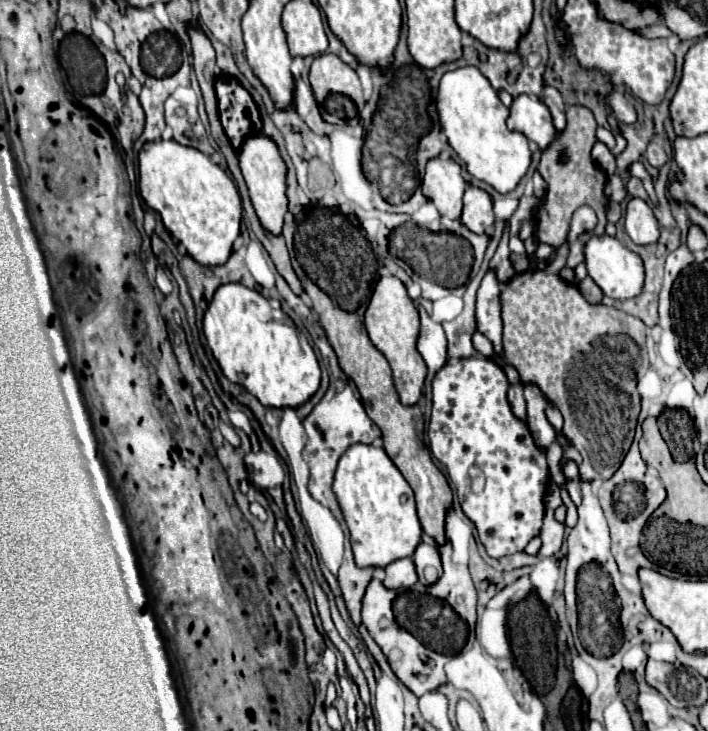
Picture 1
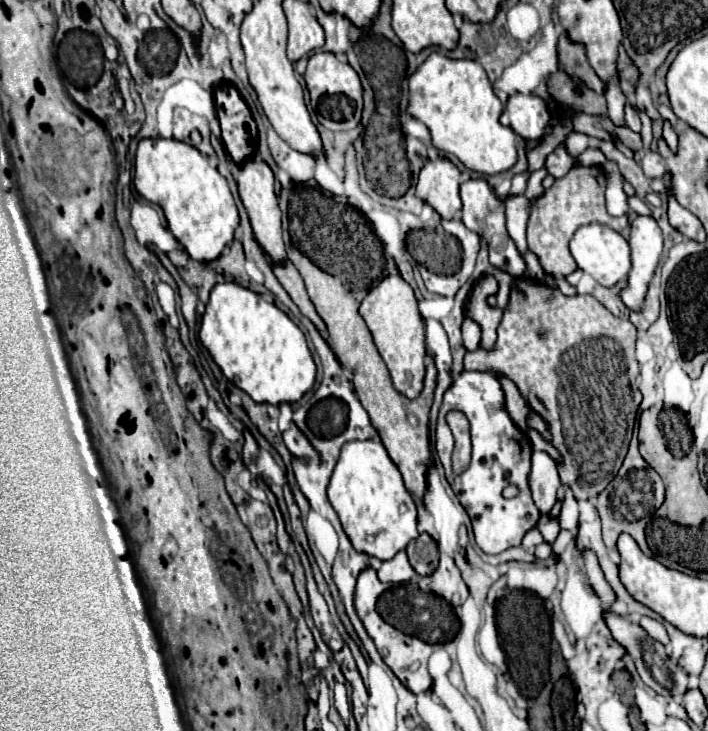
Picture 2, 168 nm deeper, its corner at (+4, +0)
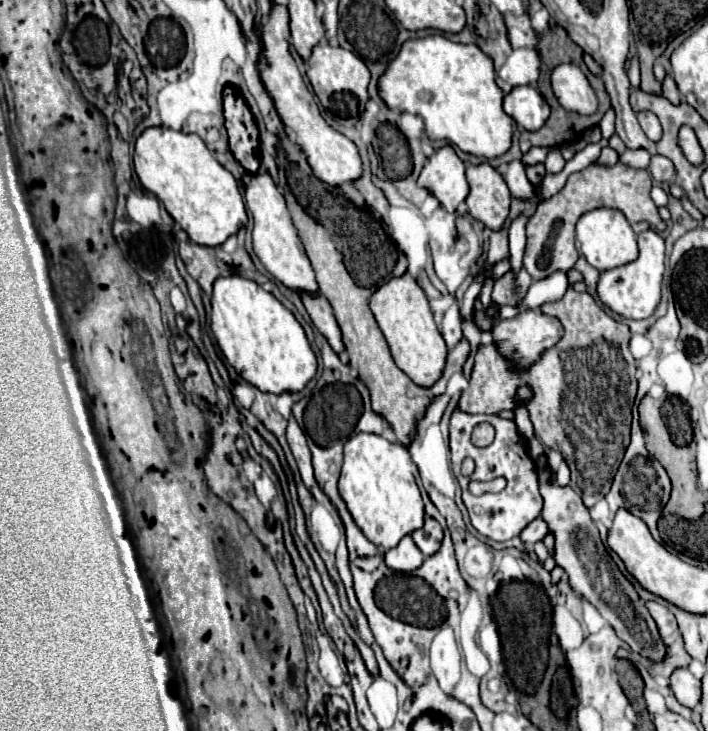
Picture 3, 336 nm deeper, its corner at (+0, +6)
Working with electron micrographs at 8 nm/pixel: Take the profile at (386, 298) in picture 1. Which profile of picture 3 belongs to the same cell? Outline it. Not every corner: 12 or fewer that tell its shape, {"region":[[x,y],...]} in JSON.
{"region":[[410,273],[370,299],[396,365],[432,387],[446,343]]}

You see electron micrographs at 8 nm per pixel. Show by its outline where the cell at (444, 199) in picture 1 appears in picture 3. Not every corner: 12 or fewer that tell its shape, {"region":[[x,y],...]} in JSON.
{"region":[[450,145],[428,159],[418,185],[450,213],[468,197],[464,163]]}

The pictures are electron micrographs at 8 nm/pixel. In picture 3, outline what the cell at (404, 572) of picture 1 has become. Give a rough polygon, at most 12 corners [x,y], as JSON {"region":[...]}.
{"region":[[412,537],[388,549],[390,569],[408,573],[424,563],[424,553]]}

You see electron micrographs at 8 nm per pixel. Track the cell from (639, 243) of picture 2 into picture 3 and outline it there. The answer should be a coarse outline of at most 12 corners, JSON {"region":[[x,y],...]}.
{"region":[[638,235],[636,261],[600,273],[598,299],[624,319],[660,303],[664,239]]}

